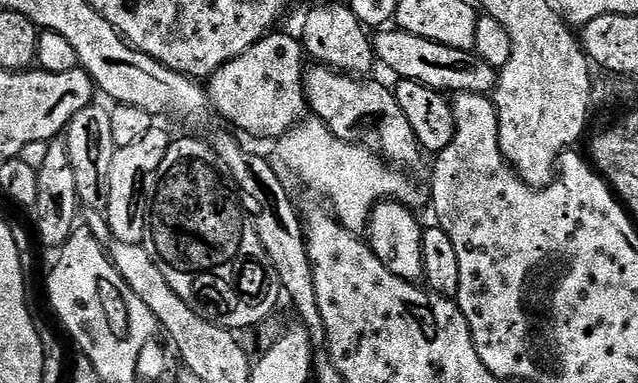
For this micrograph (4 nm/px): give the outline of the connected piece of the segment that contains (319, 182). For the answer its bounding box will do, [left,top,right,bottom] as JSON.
[277,116,415,231]

